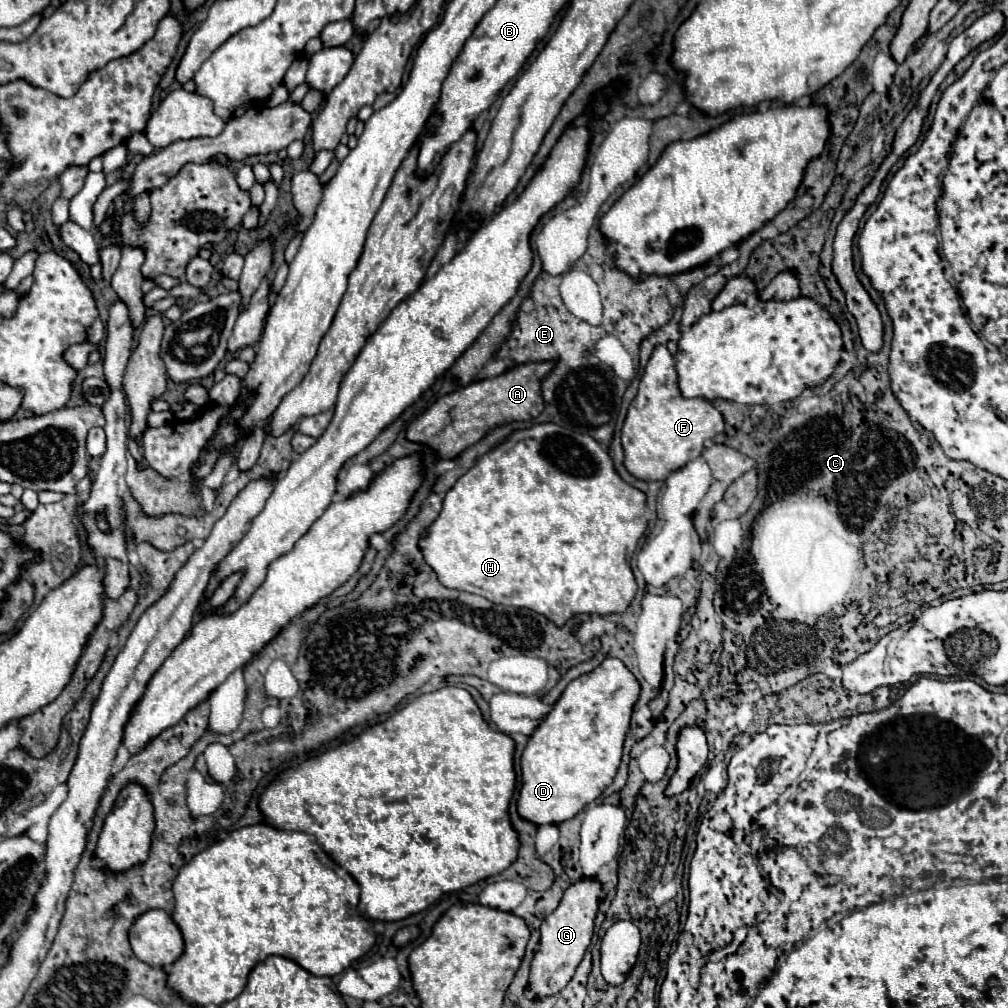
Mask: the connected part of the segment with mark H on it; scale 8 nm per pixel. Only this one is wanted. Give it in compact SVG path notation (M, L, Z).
M546 422L546 424L536 424L526 430L514 432L510 438L506 438L498 448L490 450L486 456L482 456L446 494L444 506L440 516L434 520L430 526L430 532L426 538L422 538L422 554L426 556L426 562L434 568L438 574L438 580L446 584L448 588L458 588L462 592L478 594L494 604L504 604L504 606L516 606L516 608L530 608L542 616L546 616L550 622L556 626L564 626L572 616L576 614L622 614L630 606L634 594L636 594L636 578L630 568L630 558L638 546L638 540L642 538L648 520L644 516L646 510L646 494L640 492L638 488L630 486L624 482L616 468L614 462L604 446L600 446L592 436L588 434L578 434L564 430L560 432L558 424Z

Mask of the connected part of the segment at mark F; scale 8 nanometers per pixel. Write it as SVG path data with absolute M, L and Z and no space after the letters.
M656 346L640 380L638 396L628 408L622 428L626 468L640 480L664 480L670 472L696 460L704 442L724 432L724 416L706 398L684 398L678 388L678 372L666 346Z

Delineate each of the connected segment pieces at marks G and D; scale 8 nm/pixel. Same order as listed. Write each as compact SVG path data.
M582 878L574 882L560 902L560 906L546 916L540 926L540 948L532 960L530 968L530 988L538 998L560 992L574 976L578 964L582 962L594 934L594 918L600 908L600 892L602 884L596 878Z
M606 658L592 672L572 680L546 720L534 730L522 754L522 790L518 798L518 814L538 826L560 824L562 820L576 816L588 802L594 802L616 776L622 758L622 744L630 728L632 708L638 698L640 684L618 658Z

